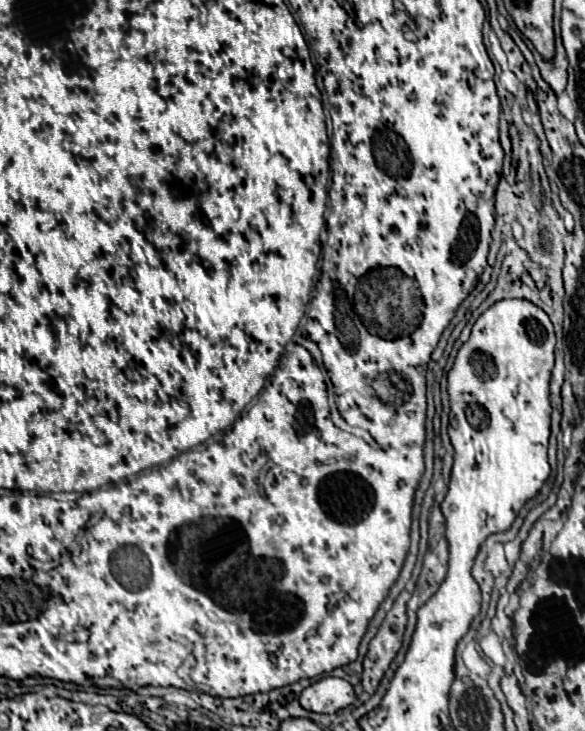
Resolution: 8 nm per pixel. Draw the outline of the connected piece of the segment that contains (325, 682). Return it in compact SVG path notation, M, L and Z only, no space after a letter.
M322 678L314 684L310 684L302 694L300 694L300 704L302 708L310 712L324 712L324 714L334 714L340 708L350 706L356 700L352 686L342 680L342 678Z

